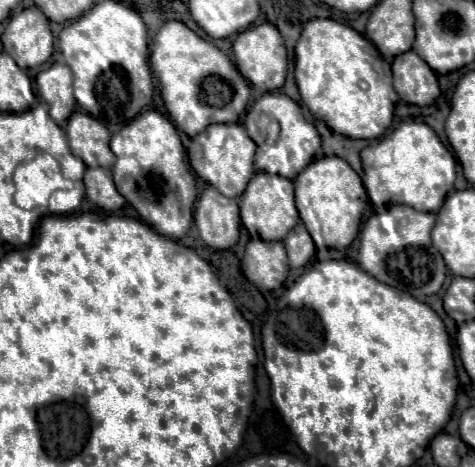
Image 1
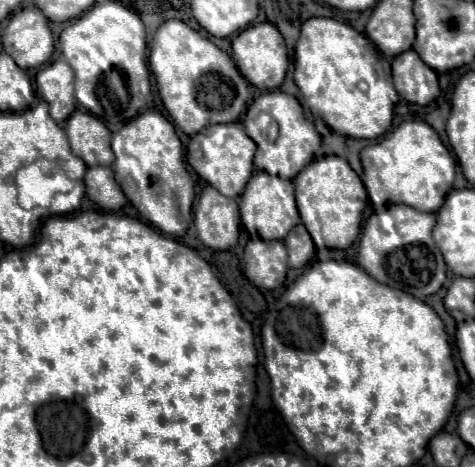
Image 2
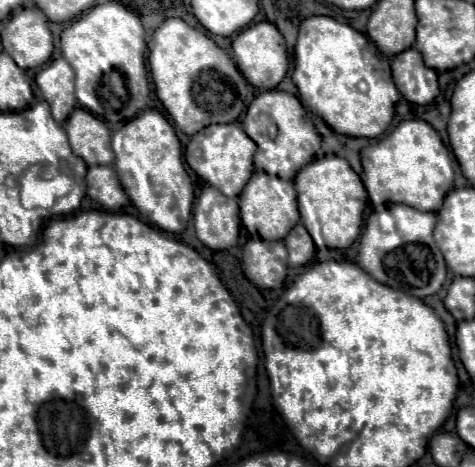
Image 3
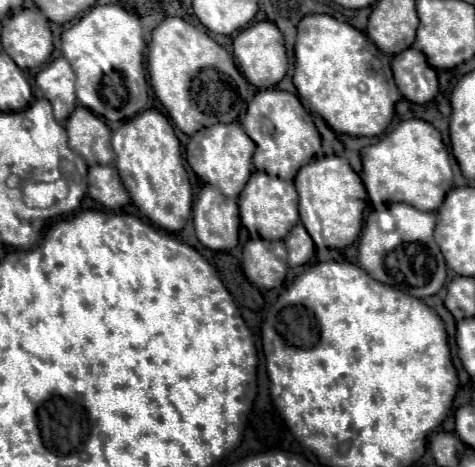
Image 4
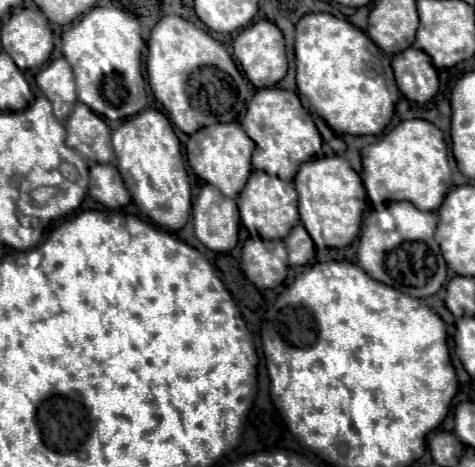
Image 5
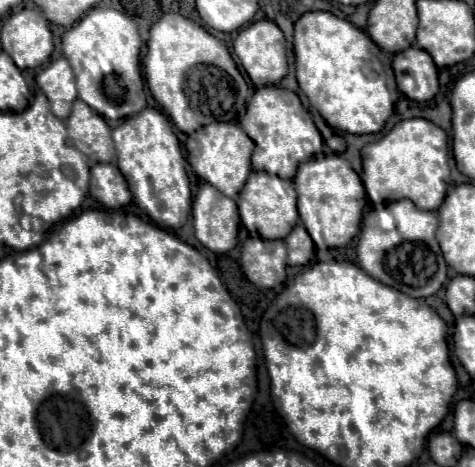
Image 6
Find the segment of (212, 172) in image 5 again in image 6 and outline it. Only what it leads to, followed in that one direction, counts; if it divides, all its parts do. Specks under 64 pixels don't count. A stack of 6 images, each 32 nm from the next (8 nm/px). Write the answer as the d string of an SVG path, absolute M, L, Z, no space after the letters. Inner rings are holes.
M220 122L220 124L208 124L200 130L196 130L186 140L188 148L188 162L194 168L194 172L210 182L214 188L218 188L224 196L236 198L242 190L252 166L250 156L254 150L254 142L248 138L248 134L234 122Z

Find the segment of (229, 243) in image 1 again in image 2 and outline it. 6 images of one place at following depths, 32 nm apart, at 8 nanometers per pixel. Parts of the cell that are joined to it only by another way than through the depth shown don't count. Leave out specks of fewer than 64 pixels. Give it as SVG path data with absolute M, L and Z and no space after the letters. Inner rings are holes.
M206 186L194 206L194 226L198 238L212 250L236 246L240 236L240 212L236 200Z

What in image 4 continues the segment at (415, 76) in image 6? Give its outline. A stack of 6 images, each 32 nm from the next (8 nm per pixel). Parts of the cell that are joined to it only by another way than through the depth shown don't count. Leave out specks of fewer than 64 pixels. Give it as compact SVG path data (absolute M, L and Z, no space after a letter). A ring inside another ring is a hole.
M408 48L394 56L392 72L398 90L416 104L426 104L438 94L438 76L436 70L428 64L426 56L416 50Z

